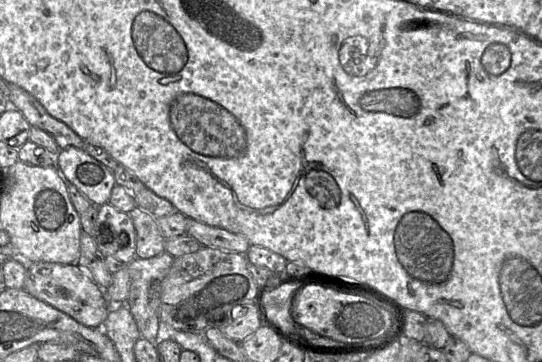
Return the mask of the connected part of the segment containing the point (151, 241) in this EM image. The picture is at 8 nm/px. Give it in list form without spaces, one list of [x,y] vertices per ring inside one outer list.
[[[137,206],[128,214],[136,233],[136,258],[148,259],[165,252],[165,239],[154,217]]]

